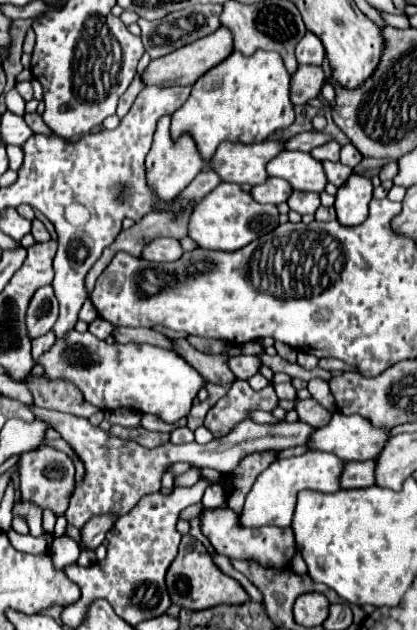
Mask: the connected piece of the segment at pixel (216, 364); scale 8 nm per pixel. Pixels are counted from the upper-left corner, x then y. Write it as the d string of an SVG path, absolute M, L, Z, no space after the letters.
M172 340L174 350L178 350L178 354L182 354L182 358L192 364L208 382L218 382L218 384L228 384L234 382L236 378L232 376L232 370L228 368L228 360L232 356L240 356L240 354L256 354L256 346L258 346L258 354L264 352L262 344L250 342L244 346L232 346L222 354L204 354L200 350L196 350L192 344L188 344L186 340Z

